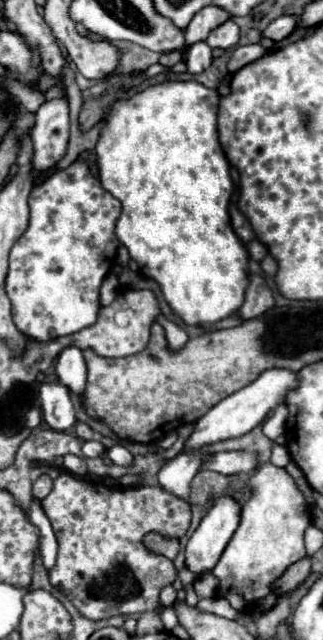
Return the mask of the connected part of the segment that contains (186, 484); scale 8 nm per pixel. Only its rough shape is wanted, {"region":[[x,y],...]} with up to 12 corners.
{"region":[[182,452],[158,470],[166,492],[188,500],[200,452]]}

